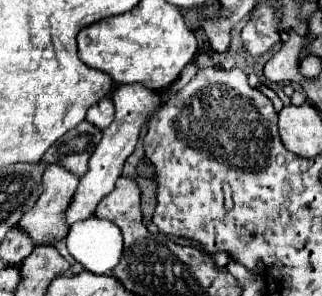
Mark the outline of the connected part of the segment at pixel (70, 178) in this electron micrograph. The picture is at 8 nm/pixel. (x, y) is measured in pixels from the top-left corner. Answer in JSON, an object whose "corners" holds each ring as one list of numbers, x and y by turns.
{"corners":[[53,164,47,168,47,172,43,174,43,194,39,196,39,200,35,202,35,206,23,214,23,218,17,222,17,228,21,228,31,240,33,244,57,244,59,240,63,240,67,236,69,224,65,222,65,208,71,204,75,190,77,190,79,178,69,174,65,168]]}

